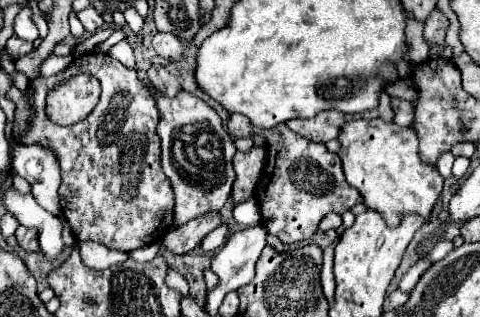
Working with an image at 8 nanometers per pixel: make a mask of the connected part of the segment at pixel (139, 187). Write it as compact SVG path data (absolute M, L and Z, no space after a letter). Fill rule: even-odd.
M81 55L57 77L37 77L33 81L31 103L35 115L21 143L43 143L55 151L63 177L59 187L61 209L77 241L97 241L109 249L127 253L161 239L171 229L175 203L169 179L161 171L161 139L157 135L159 111L147 87L137 79L137 71L123 67L109 55ZM87 71L95 75L103 87L97 107L71 127L51 123L45 111L49 91L69 77Z

